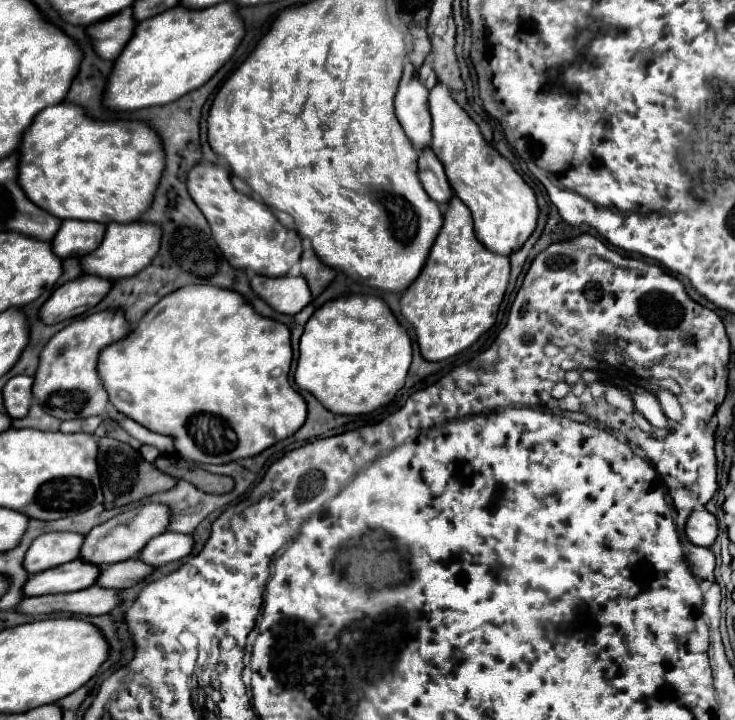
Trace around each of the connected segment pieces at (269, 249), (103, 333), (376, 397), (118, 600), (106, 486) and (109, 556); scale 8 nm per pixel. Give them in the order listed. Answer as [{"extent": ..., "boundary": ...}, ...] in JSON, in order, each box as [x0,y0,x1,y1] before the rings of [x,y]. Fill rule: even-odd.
[{"extent":[187,165,299,277],"boundary":[[[195,165],[187,177],[187,189],[195,205],[209,221],[213,239],[231,267],[247,269],[267,277],[283,277],[295,263],[299,263],[299,235],[293,229],[283,227],[263,203],[237,193],[225,169],[215,165]]]},{"extent":[33,311,129,421],"boundary":[[[99,311],[63,327],[41,351],[39,369],[33,377],[35,401],[61,421],[101,415],[107,405],[107,393],[97,377],[97,355],[105,345],[127,335],[129,329],[121,311]]]},{"extent":[295,295,411,415],"boundary":[[[349,295],[325,303],[305,325],[295,383],[339,415],[367,415],[393,401],[411,365],[411,339],[381,297]]]},{"extent":[19,585,123,615],"boundary":[[[93,585],[83,591],[63,593],[63,595],[43,595],[43,597],[25,597],[19,603],[23,613],[81,613],[81,615],[103,615],[111,613],[123,603],[121,591],[107,591],[107,587]]]},{"extent":[97,437,177,509],"boundary":[[[109,437],[99,439],[97,465],[99,465],[101,489],[103,489],[103,495],[105,495],[105,507],[107,509],[123,507],[127,503],[133,503],[133,501],[139,501],[139,499],[147,497],[147,495],[167,491],[167,489],[175,487],[175,483],[177,483],[177,479],[173,479],[171,475],[161,473],[153,463],[147,463],[141,457],[141,453],[135,451],[131,445],[121,443],[117,439],[109,439]]]},{"extent":[81,503,171,565],"boundary":[[[147,503],[129,511],[123,511],[109,521],[97,525],[87,533],[85,543],[81,547],[81,559],[95,563],[95,565],[109,565],[117,561],[127,561],[131,557],[137,557],[139,551],[157,535],[167,531],[167,523],[171,523],[171,509],[165,507],[165,503]]]}]

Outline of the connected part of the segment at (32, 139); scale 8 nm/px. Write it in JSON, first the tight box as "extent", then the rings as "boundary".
{"extent":[19,103,163,223],"boundary":[[[59,103],[55,107],[47,107],[43,109],[31,123],[31,127],[27,129],[23,143],[21,143],[21,161],[19,161],[19,185],[23,187],[25,195],[39,205],[41,209],[49,211],[51,215],[59,217],[59,219],[81,219],[81,221],[99,221],[99,223],[129,223],[129,221],[137,221],[147,207],[151,205],[151,199],[155,195],[155,187],[159,185],[159,175],[163,173],[163,143],[159,139],[157,129],[149,123],[149,121],[131,121],[131,119],[95,119],[89,115],[83,115],[83,111],[79,111],[79,107],[71,107],[71,103]]]}

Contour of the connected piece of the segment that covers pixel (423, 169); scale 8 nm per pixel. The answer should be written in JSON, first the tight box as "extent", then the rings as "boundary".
{"extent":[419,149,453,205],"boundary":[[[425,149],[423,155],[419,155],[419,181],[435,203],[447,205],[447,199],[451,199],[453,189],[445,177],[441,161],[429,149]]]}

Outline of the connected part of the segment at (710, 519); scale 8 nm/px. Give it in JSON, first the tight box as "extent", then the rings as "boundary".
{"extent":[685,507,717,547],"boundary":[[[699,507],[695,509],[689,519],[687,519],[687,525],[685,525],[685,533],[687,533],[687,539],[695,545],[701,545],[701,547],[711,547],[715,537],[717,537],[717,519],[715,515],[711,515],[705,507]]]}

